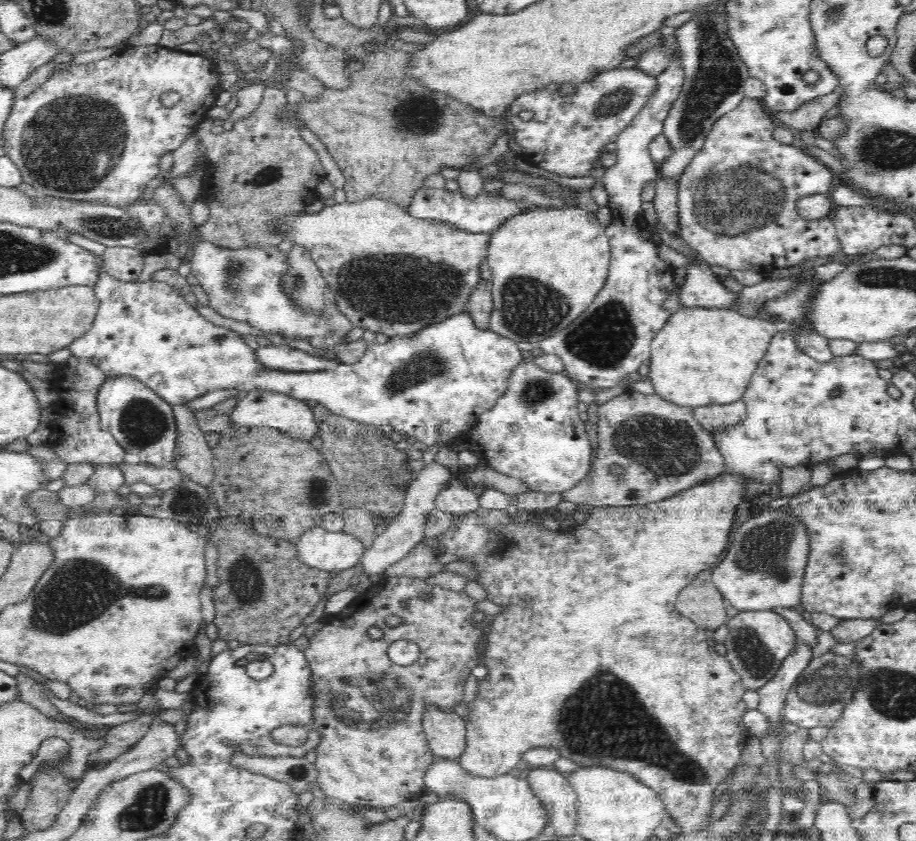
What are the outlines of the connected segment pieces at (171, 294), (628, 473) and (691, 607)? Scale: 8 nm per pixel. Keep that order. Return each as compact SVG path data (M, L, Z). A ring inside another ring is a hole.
M102 269L93 289L100 306L90 330L67 346L71 356L90 361L107 378L136 378L172 406L186 405L214 390L238 389L242 396L252 390L268 390L300 401L315 401L336 415L360 423L380 428L390 425L402 436L414 436L427 446L451 446L458 438L467 439L470 430L477 426L480 414L490 410L508 391L512 372L526 361L517 342L476 327L472 315L464 310L417 333L390 337L384 344L368 344L366 353L356 364L344 362L331 370L312 373L269 370L259 364L256 351L240 334L206 320L175 286L164 280L122 282Z
M628 389L621 396L601 404L597 410L597 455L591 460L591 469L587 476L574 488L562 493L563 500L576 506L589 505L597 508L646 505L648 502L660 502L662 498L670 498L678 490L692 489L692 486L704 484L704 481L725 472L724 457L715 445L713 434L694 419L692 406L678 406L676 403L664 401L656 394L646 395ZM612 466L622 466L624 473L621 476L612 474Z
M711 569L699 572L694 577L694 580L678 594L675 607L681 615L699 625L699 628L703 631L716 632L723 629L722 626L729 620L728 612L726 611L729 608L729 603L726 602L723 594L714 586L711 576Z

